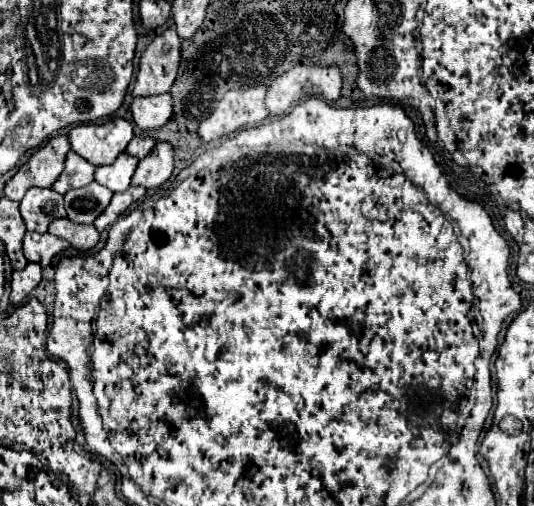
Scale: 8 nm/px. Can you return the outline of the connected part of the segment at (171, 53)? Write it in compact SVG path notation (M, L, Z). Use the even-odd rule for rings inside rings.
M168 29L162 35L154 37L154 41L140 57L138 75L130 91L134 99L170 91L180 65L180 43L182 39L174 29Z

